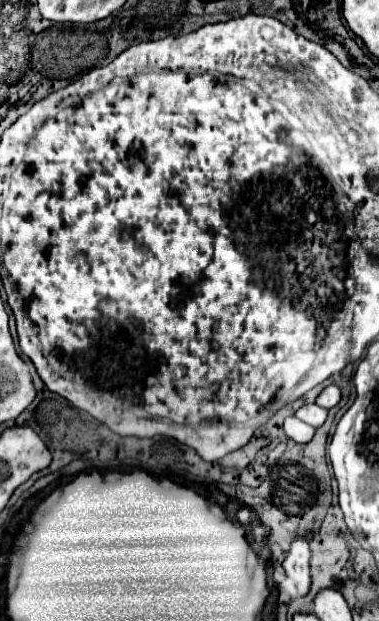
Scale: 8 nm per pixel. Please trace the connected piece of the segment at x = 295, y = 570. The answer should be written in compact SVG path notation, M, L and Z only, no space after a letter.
M297 538L291 544L291 550L287 552L287 558L283 560L283 568L287 576L295 582L299 596L307 596L311 588L311 574L309 574L309 540Z

